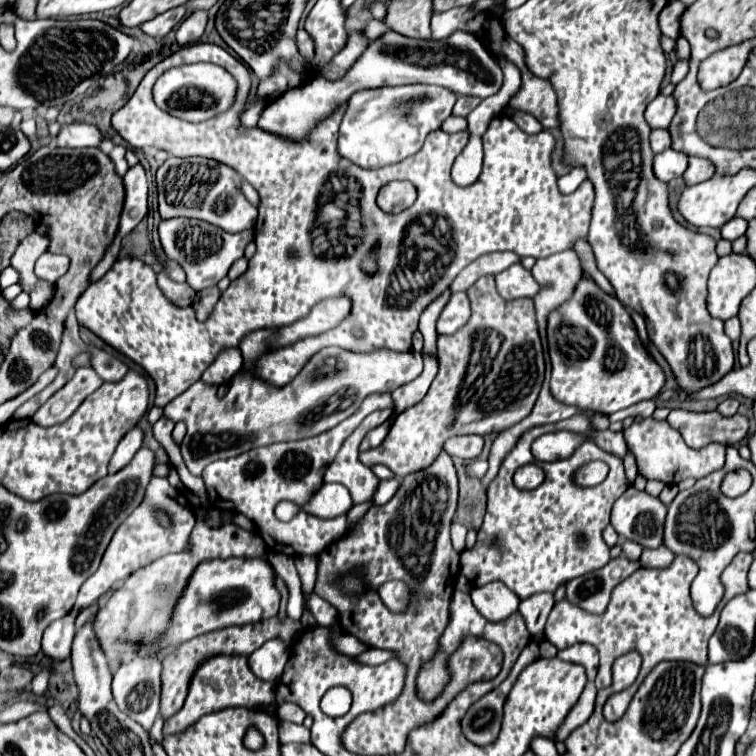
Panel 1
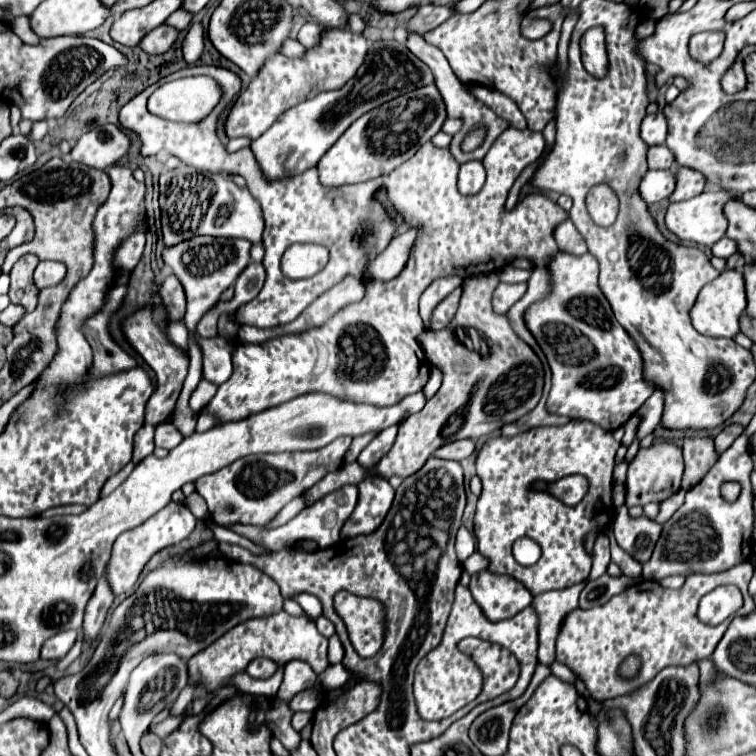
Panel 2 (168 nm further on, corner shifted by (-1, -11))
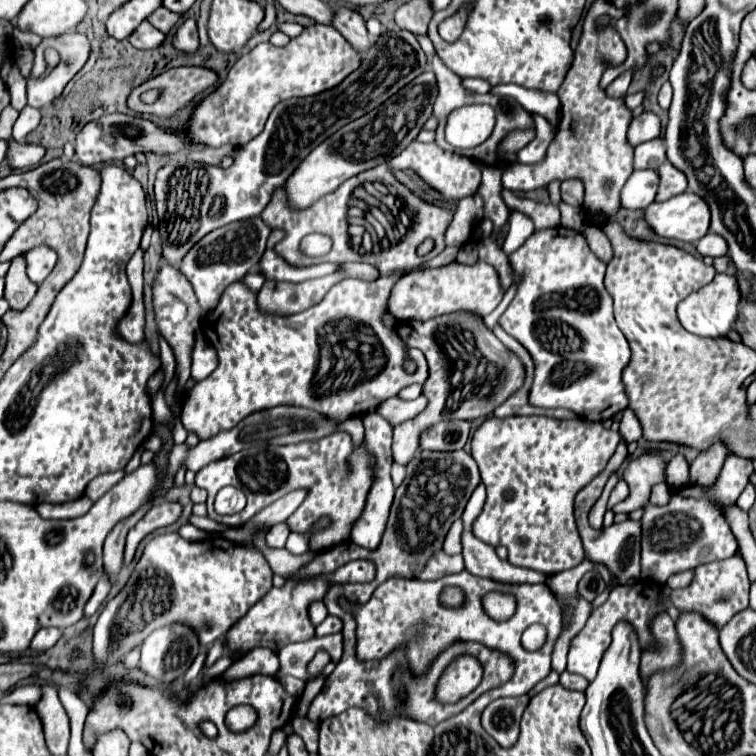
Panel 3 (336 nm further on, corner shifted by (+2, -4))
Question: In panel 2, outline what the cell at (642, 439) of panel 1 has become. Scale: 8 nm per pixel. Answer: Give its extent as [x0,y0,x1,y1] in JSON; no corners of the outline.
[625,441,685,505]

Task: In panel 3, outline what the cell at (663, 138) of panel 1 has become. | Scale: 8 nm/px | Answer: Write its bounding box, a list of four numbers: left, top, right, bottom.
[634,138,666,170]

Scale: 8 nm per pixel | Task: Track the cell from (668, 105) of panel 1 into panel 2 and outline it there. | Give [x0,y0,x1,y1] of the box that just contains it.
[641,111,667,145]

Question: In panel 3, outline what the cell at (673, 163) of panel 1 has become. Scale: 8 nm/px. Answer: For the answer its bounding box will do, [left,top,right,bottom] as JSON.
[620,170,658,210]

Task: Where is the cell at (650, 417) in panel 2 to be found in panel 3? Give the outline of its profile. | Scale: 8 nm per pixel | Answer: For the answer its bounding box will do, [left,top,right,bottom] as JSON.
[620,410,642,444]

